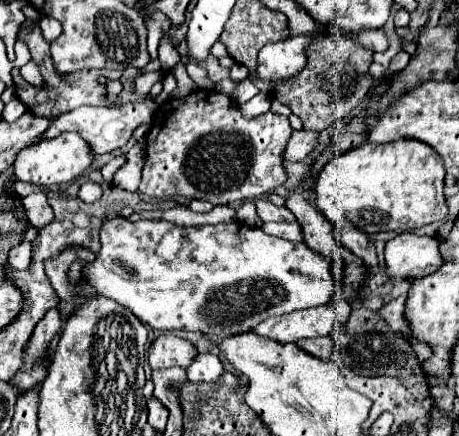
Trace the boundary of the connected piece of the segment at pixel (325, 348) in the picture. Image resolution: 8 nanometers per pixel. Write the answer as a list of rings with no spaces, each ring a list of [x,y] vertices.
[[[331,336],[299,340],[297,344],[301,346],[301,350],[305,350],[307,354],[313,354],[315,358],[321,358],[321,360],[329,360],[331,354],[333,354],[333,350],[335,350],[335,342],[333,342]]]

